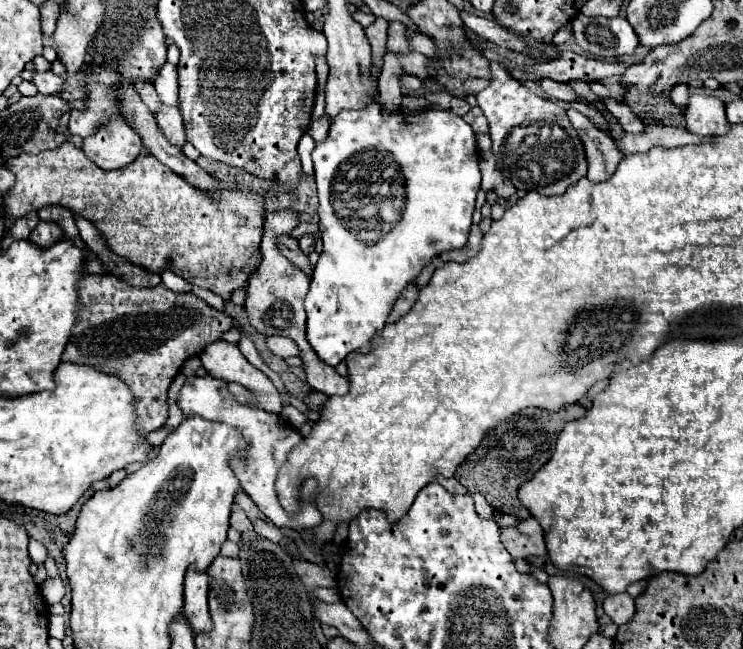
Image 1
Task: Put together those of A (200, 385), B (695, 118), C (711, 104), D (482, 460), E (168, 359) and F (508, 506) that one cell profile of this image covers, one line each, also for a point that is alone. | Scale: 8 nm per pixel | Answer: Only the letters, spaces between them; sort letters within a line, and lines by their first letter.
A
B C
D F
E

